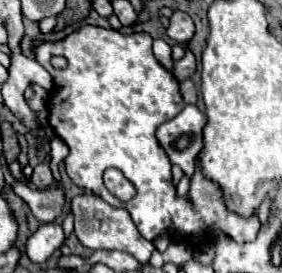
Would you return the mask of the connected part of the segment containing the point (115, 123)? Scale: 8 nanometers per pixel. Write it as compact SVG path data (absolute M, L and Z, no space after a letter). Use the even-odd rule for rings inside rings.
M87 24L63 40L39 40L31 46L35 60L53 76L55 90L47 98L49 126L69 146L69 156L65 158L67 176L75 186L93 192L107 204L121 206L119 198L105 188L101 176L107 168L123 170L125 178L137 188L137 194L123 206L145 240L155 240L163 232L177 230L177 238L191 236L195 244L209 242L211 226L223 230L239 244L255 240L261 226L259 218L241 218L227 212L219 186L203 180L197 160L189 200L177 198L171 184L171 162L155 140L155 128L181 112L185 102L181 94L177 96L177 78L155 60L151 44L153 38L147 32L123 34L113 28ZM55 54L67 58L65 70L55 70L49 64L49 58Z

